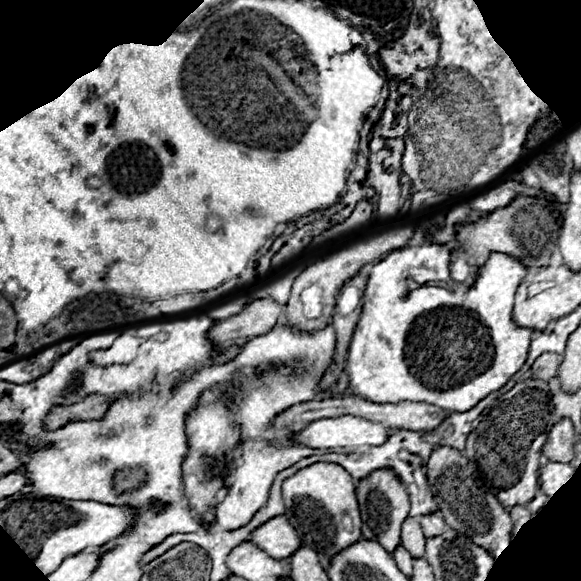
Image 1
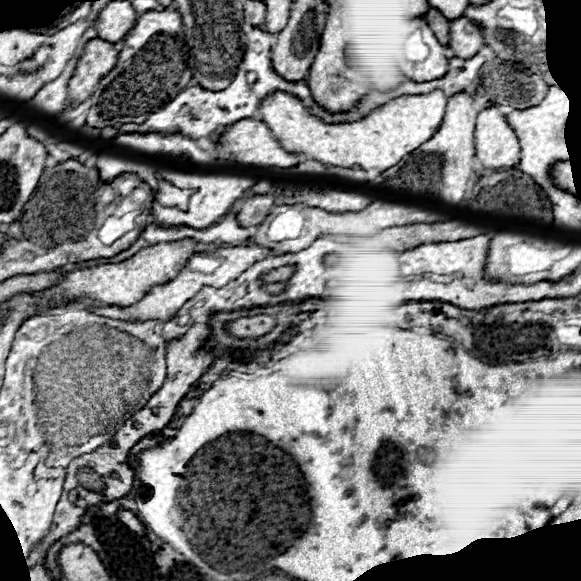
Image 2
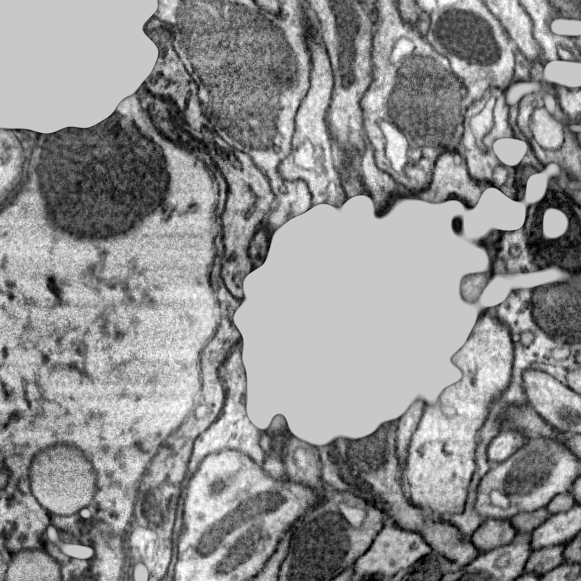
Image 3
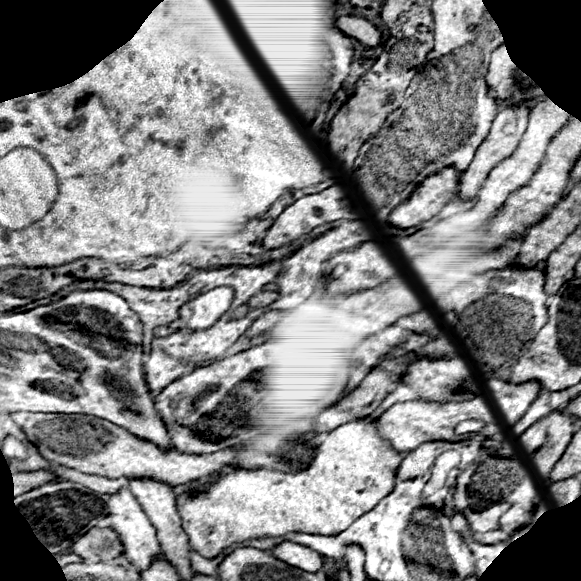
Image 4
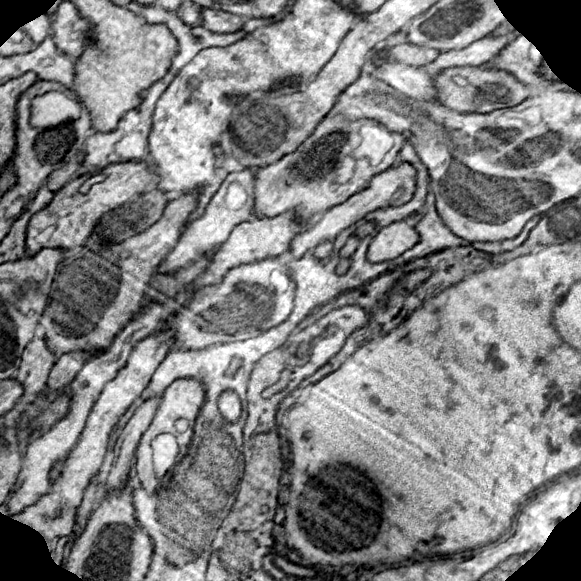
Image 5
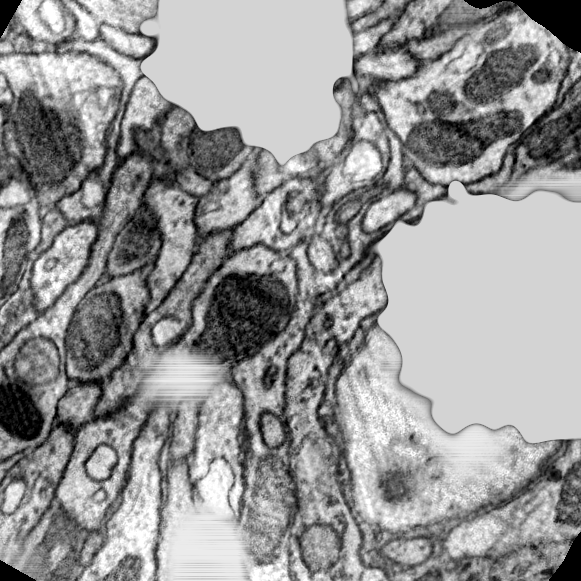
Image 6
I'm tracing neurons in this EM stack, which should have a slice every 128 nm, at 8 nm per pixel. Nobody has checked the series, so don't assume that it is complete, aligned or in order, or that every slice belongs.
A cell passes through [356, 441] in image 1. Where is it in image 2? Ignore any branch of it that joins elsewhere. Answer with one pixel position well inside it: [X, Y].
[251, 141]

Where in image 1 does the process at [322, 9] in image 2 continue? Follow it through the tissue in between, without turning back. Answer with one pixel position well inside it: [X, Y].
[383, 501]

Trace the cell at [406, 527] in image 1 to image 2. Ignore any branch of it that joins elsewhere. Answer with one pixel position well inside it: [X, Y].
[279, 5]

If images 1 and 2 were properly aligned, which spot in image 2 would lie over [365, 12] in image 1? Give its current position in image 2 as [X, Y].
[111, 521]

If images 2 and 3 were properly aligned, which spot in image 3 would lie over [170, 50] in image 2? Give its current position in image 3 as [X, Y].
[574, 264]

